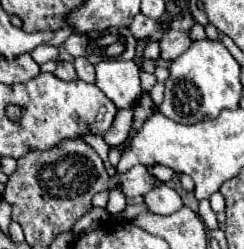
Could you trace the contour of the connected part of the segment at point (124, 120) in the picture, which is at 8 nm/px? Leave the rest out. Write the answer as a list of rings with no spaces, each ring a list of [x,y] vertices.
[[[123,108],[117,112],[111,130],[103,136],[109,146],[119,146],[129,136],[129,130],[133,126],[133,108]]]

